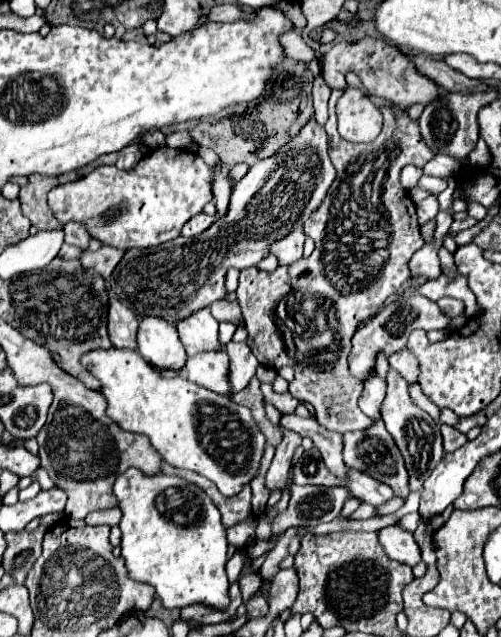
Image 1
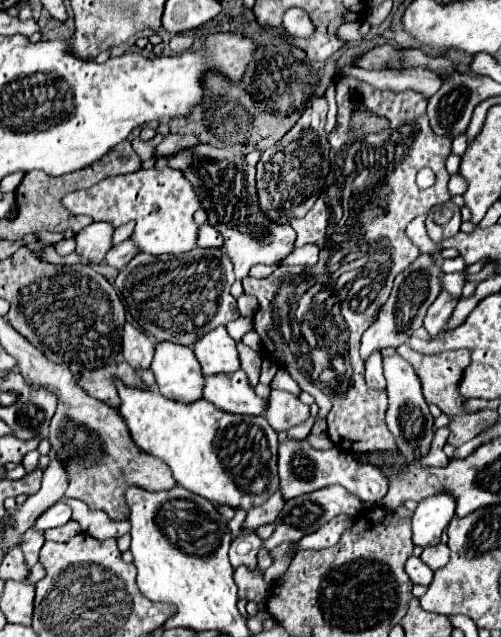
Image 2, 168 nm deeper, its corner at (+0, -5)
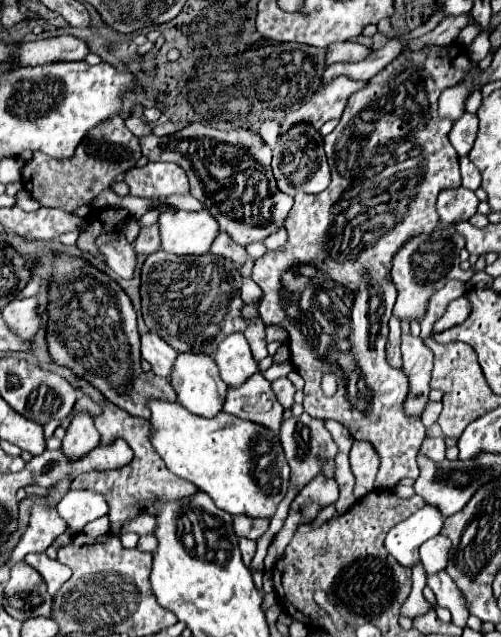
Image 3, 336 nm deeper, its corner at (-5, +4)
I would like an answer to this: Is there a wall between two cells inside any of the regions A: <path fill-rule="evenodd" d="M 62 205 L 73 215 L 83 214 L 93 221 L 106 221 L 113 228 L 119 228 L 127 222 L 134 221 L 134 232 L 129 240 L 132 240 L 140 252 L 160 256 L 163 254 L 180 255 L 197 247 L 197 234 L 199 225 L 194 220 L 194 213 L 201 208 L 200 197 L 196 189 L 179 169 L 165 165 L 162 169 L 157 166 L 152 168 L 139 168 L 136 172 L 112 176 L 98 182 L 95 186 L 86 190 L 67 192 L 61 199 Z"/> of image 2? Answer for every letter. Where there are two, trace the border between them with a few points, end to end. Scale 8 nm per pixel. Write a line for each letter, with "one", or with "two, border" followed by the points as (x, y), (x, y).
A: one

